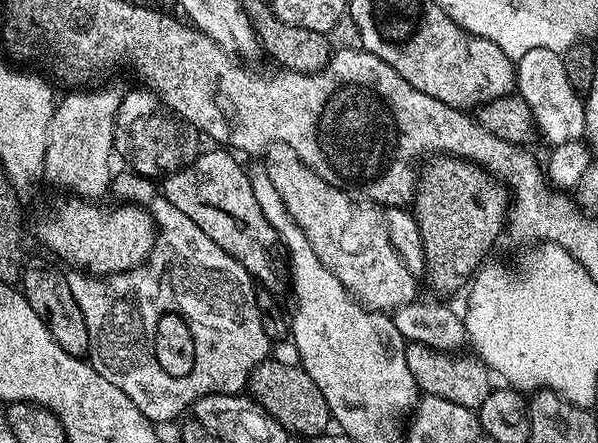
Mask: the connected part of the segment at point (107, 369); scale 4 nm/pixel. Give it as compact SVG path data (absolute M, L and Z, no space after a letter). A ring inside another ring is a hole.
M123 172L111 181L110 191L116 192L123 202L147 202L149 211L157 229L157 247L146 264L140 264L128 272L115 272L112 276L88 274L83 270L67 272L69 288L73 290L73 298L77 298L77 306L85 314L85 324L89 326L89 363L91 367L105 378L105 382L113 382L117 390L121 390L145 414L145 418L162 426L166 420L179 416L190 409L195 401L210 392L242 393L248 387L251 374L257 367L272 355L272 337L267 334L264 313L259 307L259 296L256 281L240 260L234 260L224 248L219 246L193 218L181 214L177 206L173 206L167 197L157 194L157 188L143 176L135 172ZM163 308L183 308L187 316L195 323L194 334L198 335L199 356L203 356L203 364L199 364L199 372L191 376L191 380L171 380L171 376L163 376L159 372L159 364L151 360L151 336L155 332L155 320L160 320Z

